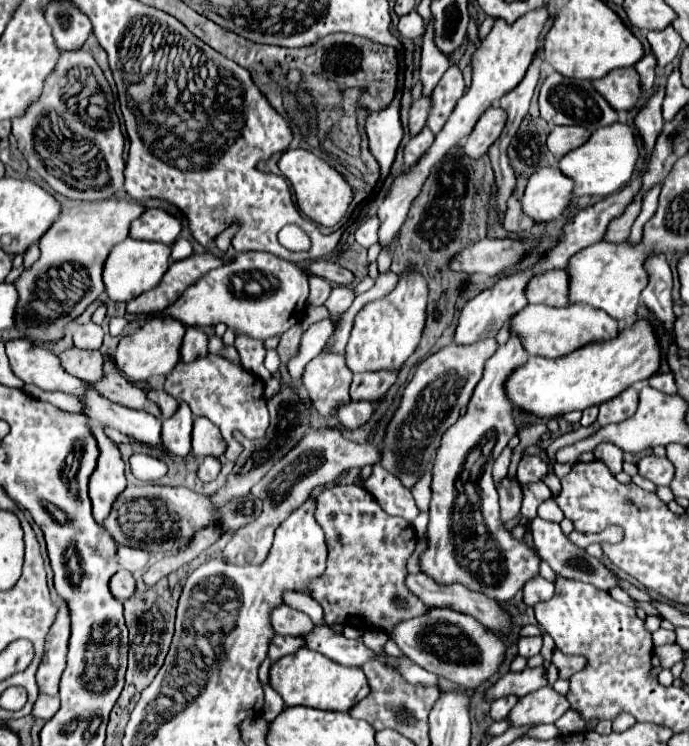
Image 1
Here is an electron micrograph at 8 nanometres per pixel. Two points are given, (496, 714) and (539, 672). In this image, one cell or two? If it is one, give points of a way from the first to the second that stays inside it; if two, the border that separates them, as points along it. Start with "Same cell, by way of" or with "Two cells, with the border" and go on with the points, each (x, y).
Two cells, with the border (492, 702), (497, 701), (502, 697), (507, 697), (508, 695), (515, 695), (519, 698)

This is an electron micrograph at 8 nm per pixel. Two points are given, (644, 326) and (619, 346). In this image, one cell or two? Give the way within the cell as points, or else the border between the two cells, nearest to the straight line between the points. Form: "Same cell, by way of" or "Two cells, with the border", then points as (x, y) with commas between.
Same cell, by way of (633, 339)

